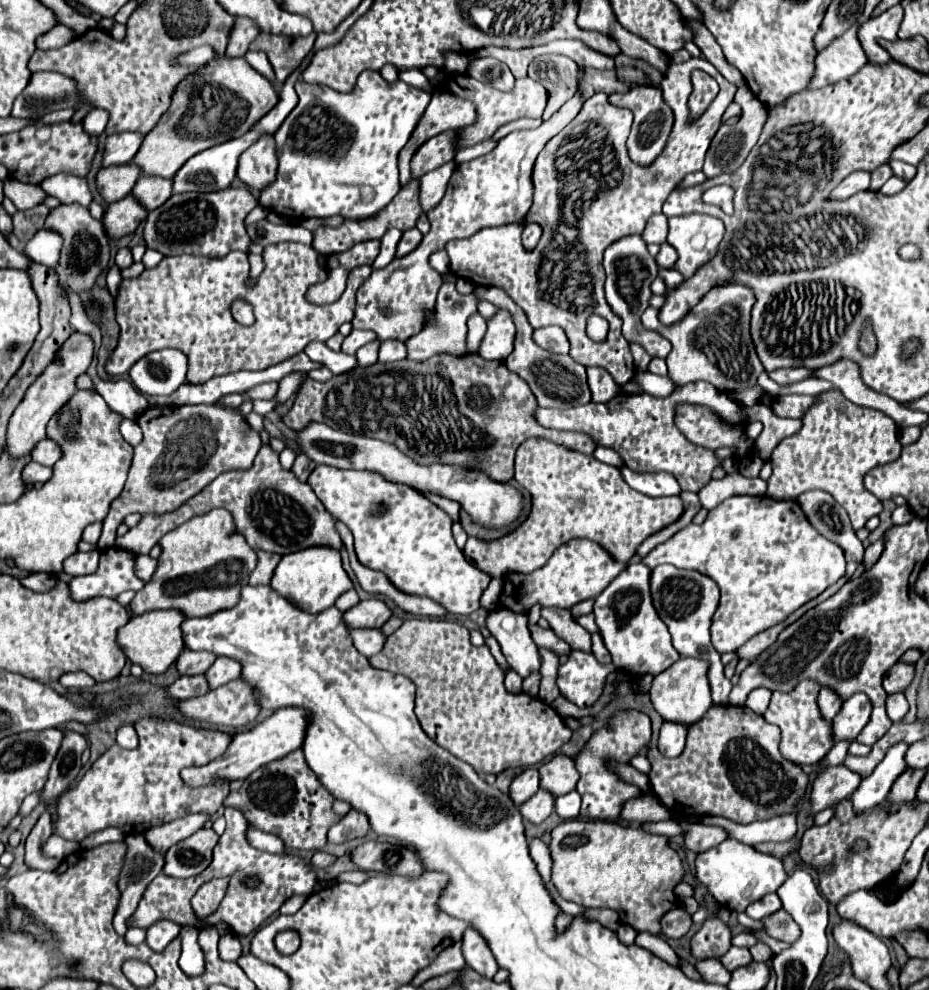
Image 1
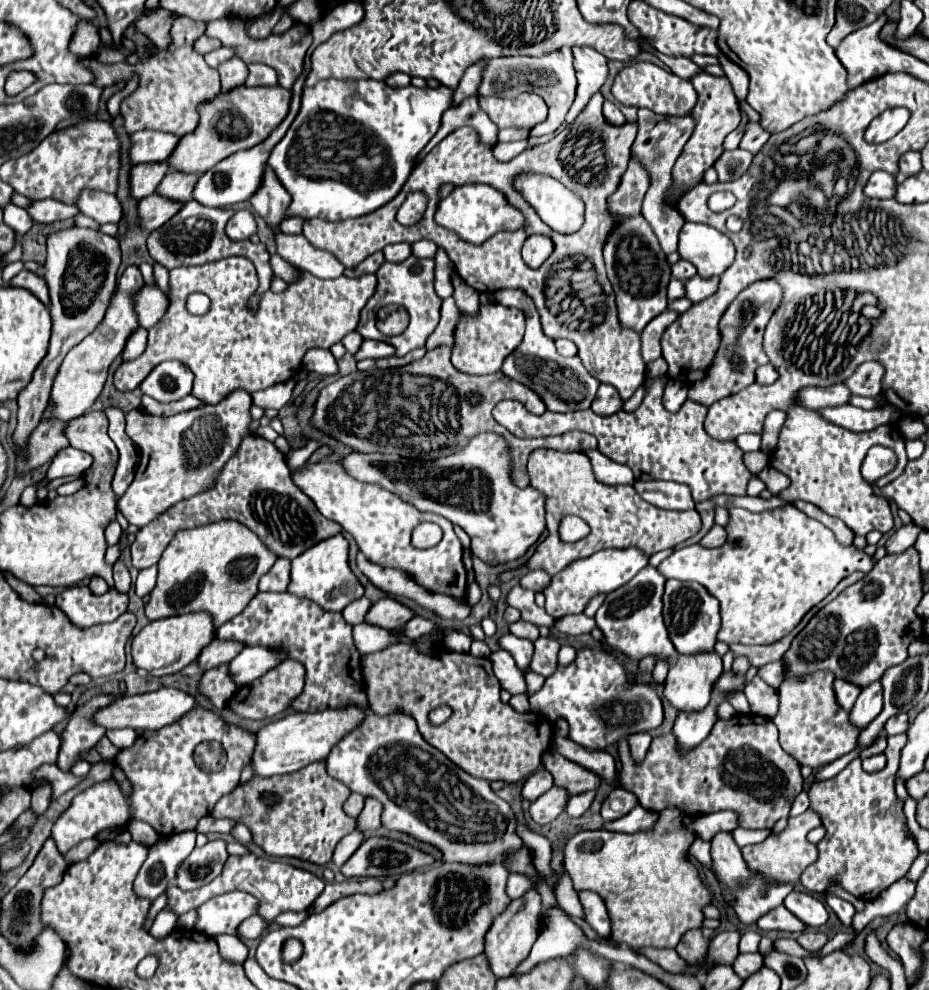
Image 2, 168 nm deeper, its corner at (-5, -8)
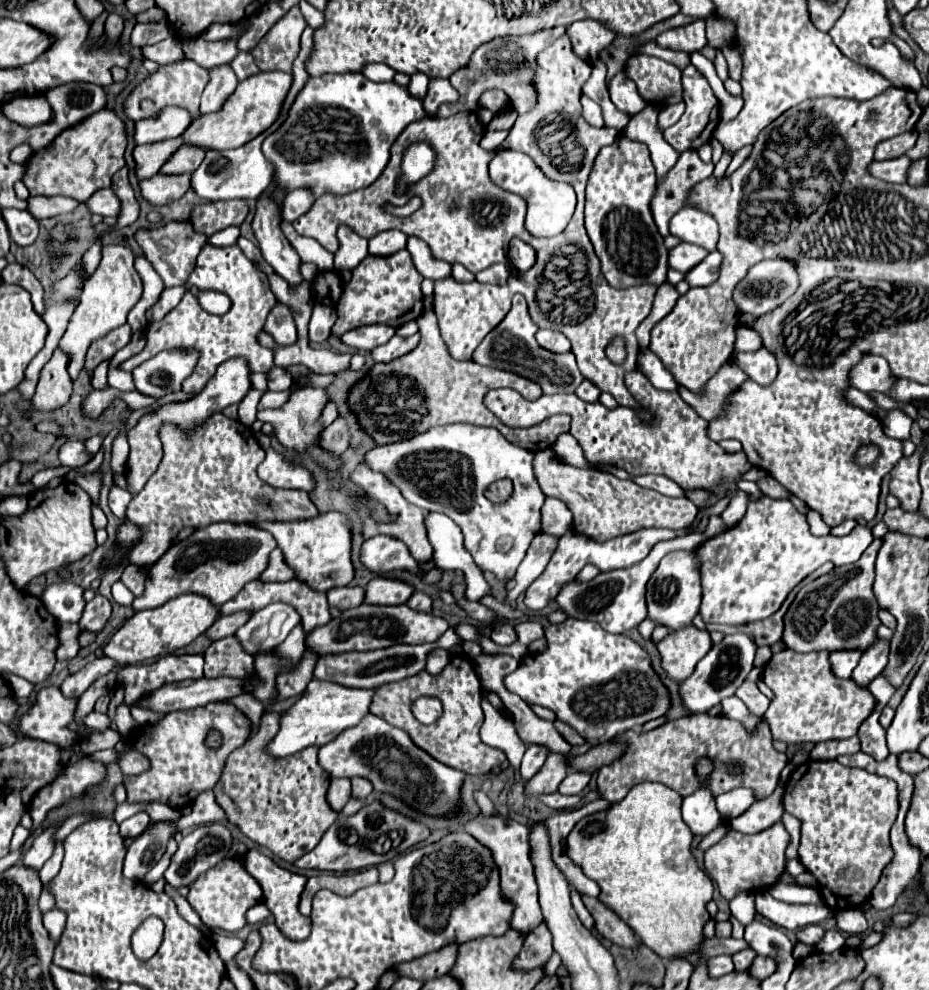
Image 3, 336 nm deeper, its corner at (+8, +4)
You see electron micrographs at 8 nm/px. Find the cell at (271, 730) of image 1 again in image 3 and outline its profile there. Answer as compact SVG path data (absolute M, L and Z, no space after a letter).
M312 678L310 684L306 686L306 692L302 694L302 698L288 712L282 714L280 732L268 744L268 752L276 758L282 758L282 756L296 754L312 744L316 744L316 746L328 744L338 734L342 734L342 730L354 728L368 714L368 708L372 704L372 696L374 696L374 690L346 688L340 684Z

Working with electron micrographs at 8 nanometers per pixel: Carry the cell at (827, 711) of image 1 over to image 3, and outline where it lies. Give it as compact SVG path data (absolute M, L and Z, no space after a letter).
M842 650L842 652L830 652L830 664L838 678L850 678L852 670L856 668L862 652L856 650Z

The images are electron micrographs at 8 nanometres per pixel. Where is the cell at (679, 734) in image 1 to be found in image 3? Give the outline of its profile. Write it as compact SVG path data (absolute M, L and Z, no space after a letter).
M732 634L726 636L720 644L714 644L712 650L698 662L694 674L680 684L680 696L690 710L690 714L696 712L708 712L712 706L720 704L720 700L732 696L738 686L746 680L748 672L752 670L752 660L756 654L756 644L748 634Z

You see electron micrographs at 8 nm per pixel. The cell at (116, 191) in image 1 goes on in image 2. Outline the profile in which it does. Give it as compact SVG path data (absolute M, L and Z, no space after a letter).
M155 162L155 164L135 164L129 172L129 190L135 200L141 200L145 196L151 196L163 176L167 174L169 166L167 162Z

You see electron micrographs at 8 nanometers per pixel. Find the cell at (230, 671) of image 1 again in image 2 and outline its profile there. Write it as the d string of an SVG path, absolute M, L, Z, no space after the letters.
M247 646L241 650L239 656L235 656L229 662L231 668L231 678L239 686L247 686L259 676L263 676L267 670L275 668L283 656L275 650L267 650L263 646Z

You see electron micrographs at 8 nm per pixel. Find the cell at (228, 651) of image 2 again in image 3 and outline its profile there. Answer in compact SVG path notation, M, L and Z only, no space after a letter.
M234 612L230 616L220 616L210 628L208 628L208 636L212 640L220 640L222 636L232 636L240 626L244 626L250 620L252 612Z

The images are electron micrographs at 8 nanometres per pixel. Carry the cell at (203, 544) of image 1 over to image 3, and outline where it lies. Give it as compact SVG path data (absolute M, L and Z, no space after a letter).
M218 522L200 528L200 532L196 530L182 544L168 548L164 556L148 570L146 590L132 602L132 608L136 612L144 608L158 608L164 602L188 592L202 594L220 608L224 602L234 598L242 586L260 578L268 566L268 556L276 546L278 544L270 532L248 524Z

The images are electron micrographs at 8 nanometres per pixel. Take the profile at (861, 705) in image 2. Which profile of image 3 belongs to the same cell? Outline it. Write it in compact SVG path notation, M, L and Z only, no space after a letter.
M878 638L878 644L870 644L870 648L866 648L866 652L862 654L858 666L852 672L854 682L860 684L860 686L868 686L870 680L874 680L874 676L878 676L886 668L888 650L890 650L888 640Z

